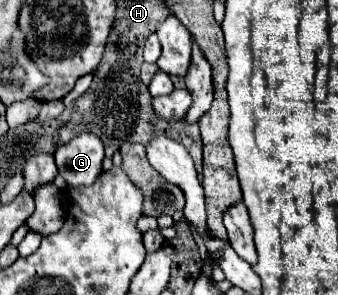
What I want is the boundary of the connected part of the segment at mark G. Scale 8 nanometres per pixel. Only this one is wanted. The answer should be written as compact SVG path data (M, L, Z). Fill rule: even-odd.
M80 134L54 152L54 162L68 186L88 186L102 174L104 146L94 134Z

